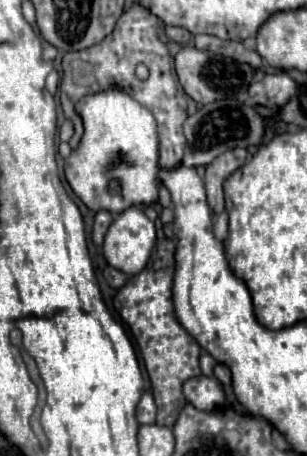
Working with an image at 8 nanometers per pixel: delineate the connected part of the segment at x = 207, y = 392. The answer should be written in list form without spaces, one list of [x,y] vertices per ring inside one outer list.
[[[194,376],[184,382],[186,400],[198,410],[216,410],[224,404],[222,386],[208,376]]]

